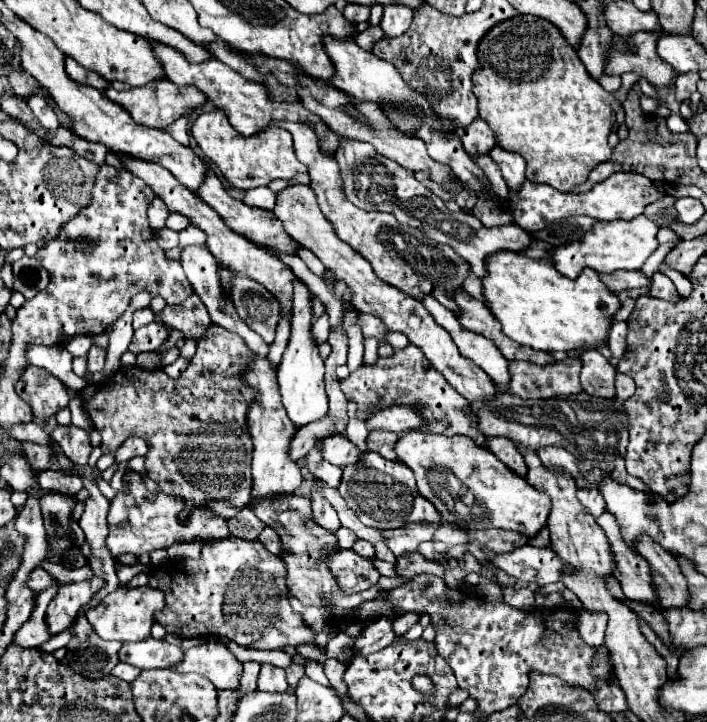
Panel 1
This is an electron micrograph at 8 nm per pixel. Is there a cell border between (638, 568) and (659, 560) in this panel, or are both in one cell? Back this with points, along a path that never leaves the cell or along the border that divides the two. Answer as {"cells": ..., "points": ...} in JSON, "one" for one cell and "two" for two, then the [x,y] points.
{"cells":"two","points":[[635,547],[637,553],[643,556],[649,564],[650,574],[653,575],[653,585],[657,590],[659,606]]}

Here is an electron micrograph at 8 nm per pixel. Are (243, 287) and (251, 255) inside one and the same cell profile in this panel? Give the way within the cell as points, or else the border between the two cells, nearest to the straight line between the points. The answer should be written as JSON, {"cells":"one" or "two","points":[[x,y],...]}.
{"cells":"two","points":[[235,275],[247,276],[254,280],[254,282],[262,284],[266,290],[269,290],[270,294],[273,294],[274,298],[280,303],[281,316]]}

